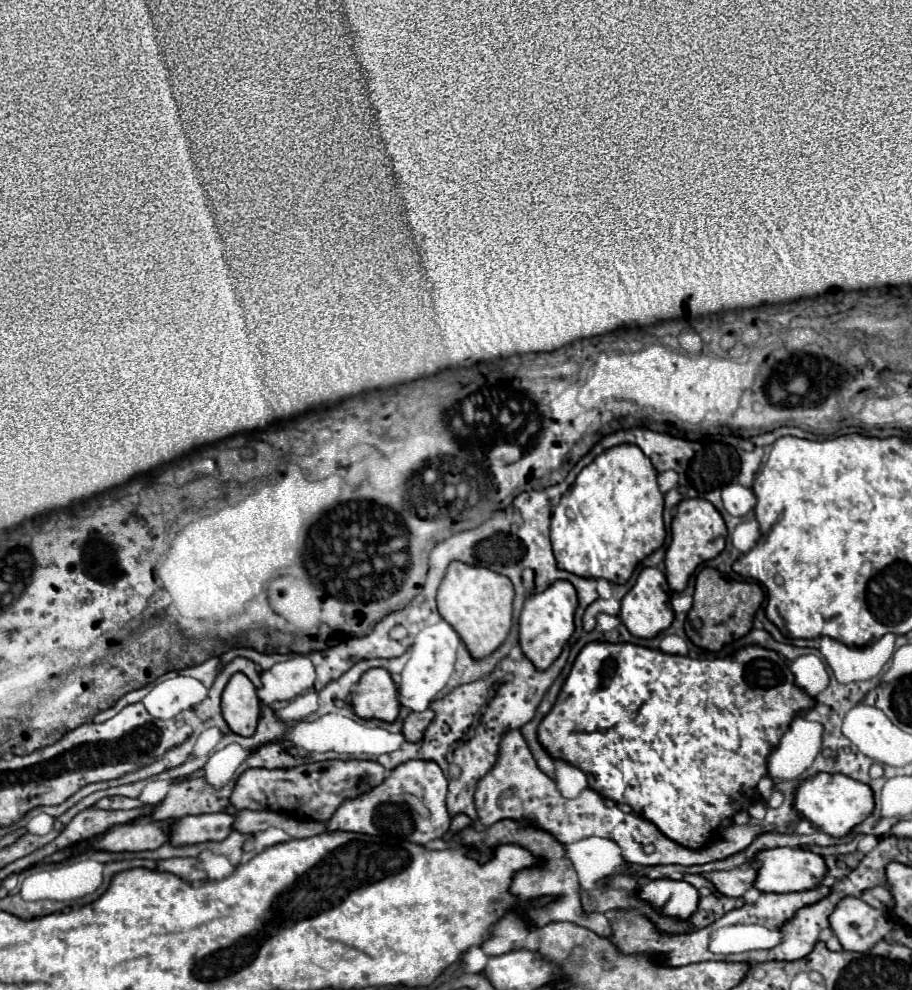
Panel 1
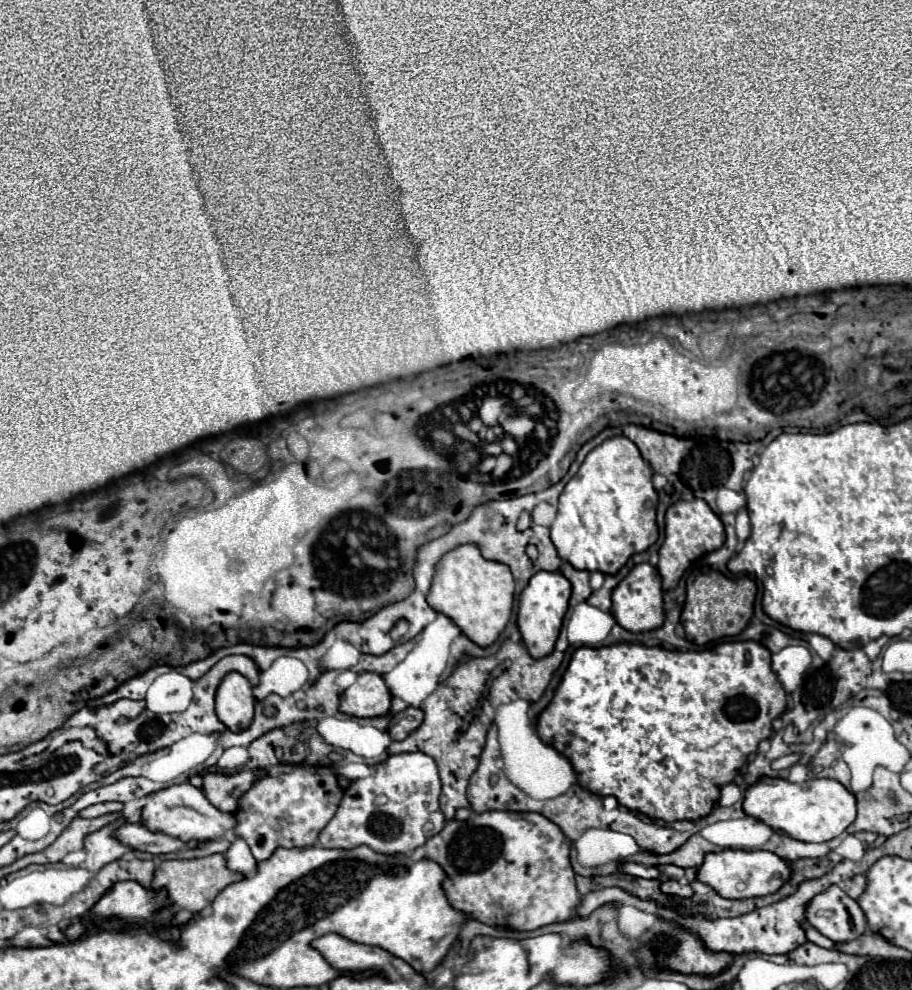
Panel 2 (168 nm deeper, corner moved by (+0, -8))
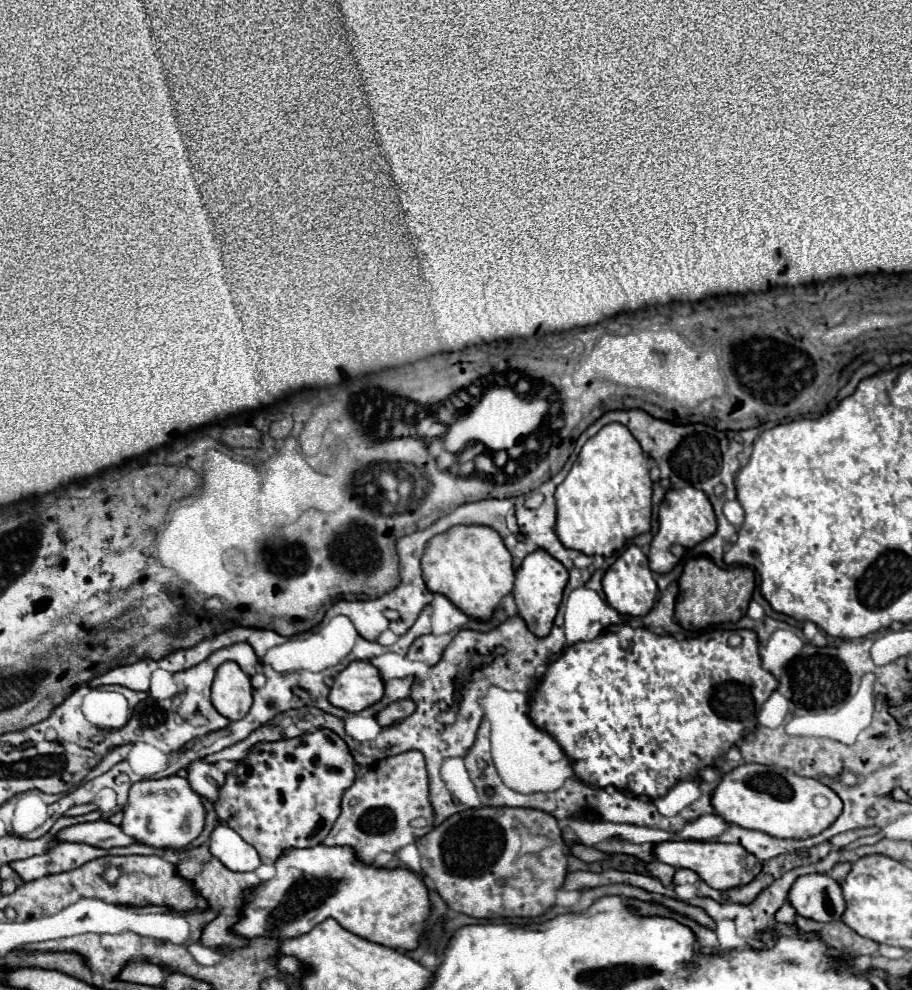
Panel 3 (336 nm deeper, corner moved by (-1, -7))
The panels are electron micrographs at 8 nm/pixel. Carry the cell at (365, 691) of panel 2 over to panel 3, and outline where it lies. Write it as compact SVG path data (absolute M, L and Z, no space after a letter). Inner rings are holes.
M351 662L337 678L329 694L329 702L347 712L361 712L385 694L381 674L371 662Z

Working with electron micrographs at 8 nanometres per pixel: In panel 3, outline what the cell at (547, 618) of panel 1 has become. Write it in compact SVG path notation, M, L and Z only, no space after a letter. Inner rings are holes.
M537 550L533 554L529 554L521 568L515 574L515 588L513 588L513 596L515 596L515 604L519 608L519 616L525 620L527 628L537 636L537 638L545 638L551 632L557 608L561 604L561 596L563 596L563 588L569 580L569 572L565 570L565 566L561 562L557 562L555 558L551 558L547 552Z

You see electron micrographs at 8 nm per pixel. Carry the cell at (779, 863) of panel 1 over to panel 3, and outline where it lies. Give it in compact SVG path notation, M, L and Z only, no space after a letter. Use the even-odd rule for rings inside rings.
M661 842L655 844L655 856L659 862L665 862L673 868L687 868L697 872L697 876L715 890L731 890L737 886L745 886L753 882L763 870L761 860L757 860L751 852L745 852L741 844L721 844L721 842Z

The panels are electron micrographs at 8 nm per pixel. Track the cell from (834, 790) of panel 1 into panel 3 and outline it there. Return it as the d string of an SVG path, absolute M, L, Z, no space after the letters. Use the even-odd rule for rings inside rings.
M743 764L725 774L711 798L711 804L715 814L725 818L729 824L791 840L817 836L817 832L823 832L829 824L833 824L833 820L837 820L837 816L841 816L843 808L841 798L819 780L763 764Z

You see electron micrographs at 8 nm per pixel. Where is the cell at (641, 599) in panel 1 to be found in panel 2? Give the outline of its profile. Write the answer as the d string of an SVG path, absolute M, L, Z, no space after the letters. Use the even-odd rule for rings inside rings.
M638 563L630 573L612 589L612 615L618 625L628 631L650 631L664 623L664 601L662 601L662 579L650 563Z

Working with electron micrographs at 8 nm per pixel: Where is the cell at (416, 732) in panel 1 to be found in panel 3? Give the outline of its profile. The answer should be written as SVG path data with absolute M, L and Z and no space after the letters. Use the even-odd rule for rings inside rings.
M397 700L397 702L389 704L385 710L381 710L377 714L377 722L383 728L389 728L389 726L393 726L393 724L409 718L415 710L417 710L417 706L415 706L413 700Z

